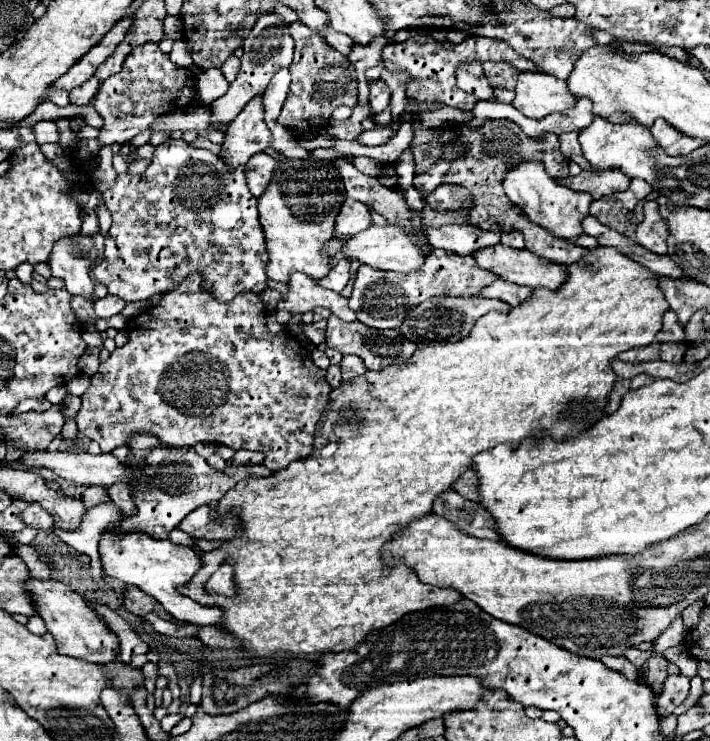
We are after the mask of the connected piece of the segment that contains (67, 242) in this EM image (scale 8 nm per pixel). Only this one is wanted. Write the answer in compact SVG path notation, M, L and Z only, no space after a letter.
M82 233L68 235L66 239L58 239L58 243L54 243L54 251L50 253L48 261L50 273L52 277L60 277L64 281L68 293L94 299L94 283L88 271L96 255L98 251L92 237L86 237Z

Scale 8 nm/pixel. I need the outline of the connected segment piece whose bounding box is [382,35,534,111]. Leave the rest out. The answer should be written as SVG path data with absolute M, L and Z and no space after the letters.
M414 35L410 39L406 39L404 43L386 45L382 51L382 61L388 71L408 73L410 81L406 83L406 97L410 97L418 103L440 103L442 107L454 107L460 111L470 111L478 103L478 99L474 99L474 95L464 93L456 85L456 71L462 63L468 63L468 61L478 61L478 63L506 61L518 71L534 71L534 63L516 55L516 51L512 51L504 41L486 39L486 37L484 39L482 37L470 37L470 39L466 37L456 47L444 49L438 41L432 39L432 35Z

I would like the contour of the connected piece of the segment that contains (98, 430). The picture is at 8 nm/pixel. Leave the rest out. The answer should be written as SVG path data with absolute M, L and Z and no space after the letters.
M188 275L174 291L164 293L158 305L146 309L144 313L140 313L128 321L128 343L124 347L116 347L110 353L110 357L104 363L100 363L98 373L92 377L90 387L82 395L82 409L76 415L78 431L82 435L94 439L96 443L100 443L102 453L110 453L118 445L126 445L130 435L134 435L134 433L156 435L162 443L166 443L170 447L194 447L200 441L200 443L212 443L212 445L226 445L234 451L238 451L238 449L262 451L266 455L266 467L272 473L286 469L288 463L292 463L296 459L308 457L312 443L314 443L316 423L320 421L320 413L324 411L324 407L328 403L328 393L332 389L324 381L324 371L312 363L310 351L306 347L302 347L294 335L290 335L288 331L280 331L278 335L272 335L268 331L264 313L266 313L266 307L260 301L260 295L242 293L242 295L236 295L230 303L222 303L222 301L214 299L202 287L202 275Z

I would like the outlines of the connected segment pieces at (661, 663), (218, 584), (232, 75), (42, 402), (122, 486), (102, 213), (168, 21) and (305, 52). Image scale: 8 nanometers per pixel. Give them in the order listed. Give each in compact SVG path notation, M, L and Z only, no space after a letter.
M650 655L644 663L644 681L650 683L650 687L658 693L662 691L662 683L666 679L666 667L668 661L664 659L664 655Z
M224 563L220 565L220 569L208 579L208 585L206 585L206 591L208 593L220 593L220 595L234 595L236 587L234 587L234 569Z
M232 55L232 57L230 57L230 59L228 59L224 65L222 65L222 73L224 73L226 81L228 81L228 83L232 83L232 81L236 79L238 71L240 71L240 59Z
M28 399L28 401L22 401L14 413L26 413L26 411L44 411L44 407L50 407L50 403L46 399Z
M116 483L114 487L108 489L108 493L110 493L112 503L114 503L126 517L134 515L134 501L132 501L132 497L130 497L130 485L128 485L128 483Z
M100 203L96 207L96 215L98 215L98 221L100 221L100 231L106 235L110 225L112 225L112 217L110 217L110 211L104 207L104 203Z
M167 15L163 21L163 29L166 36L173 40L184 38L184 28L180 16Z
M294 21L290 35L294 37L294 61L288 67L292 75L292 83L282 113L278 115L278 123L284 125L286 129L298 131L300 135L308 135L310 127L328 123L336 107L356 105L358 79L356 79L354 65L348 61L348 57L328 47L326 41L316 31L310 31L300 21Z

